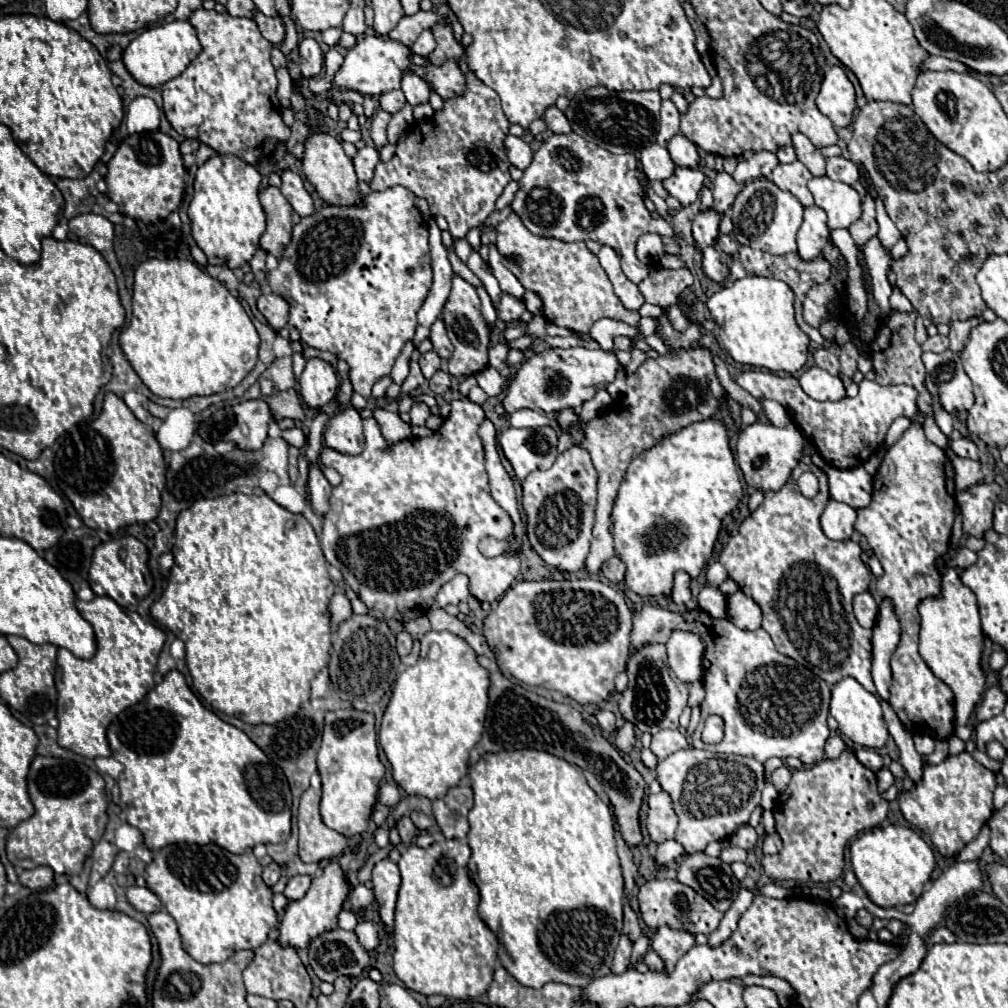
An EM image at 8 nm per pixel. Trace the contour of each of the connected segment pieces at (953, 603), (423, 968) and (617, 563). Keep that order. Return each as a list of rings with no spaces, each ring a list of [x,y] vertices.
[[[947,569],[941,579],[941,593],[923,599],[919,603],[919,615],[919,653],[929,669],[951,687],[955,695],[955,725],[967,725],[967,719],[985,689],[985,675],[981,671],[983,631],[975,593],[961,583],[955,569]]]
[[[451,839],[443,843],[433,843],[423,849],[419,845],[411,845],[405,855],[401,855],[401,887],[395,909],[395,931],[393,931],[393,969],[395,975],[405,983],[407,989],[423,993],[423,995],[445,995],[455,999],[473,999],[487,993],[489,983],[495,971],[497,959],[497,937],[489,931],[489,927],[477,917],[479,889],[471,881],[467,861],[471,849],[467,843]]]
[[[611,557],[611,559],[607,559],[603,563],[601,571],[611,583],[621,583],[621,577],[625,575],[625,565],[623,565],[623,561],[619,557]]]

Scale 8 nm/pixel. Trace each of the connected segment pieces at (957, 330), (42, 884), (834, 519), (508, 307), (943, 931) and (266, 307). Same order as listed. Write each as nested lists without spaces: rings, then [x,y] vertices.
[[[973,317],[973,319],[967,319],[967,323],[951,323],[951,331],[949,331],[949,339],[951,339],[951,351],[955,353],[961,353],[965,349],[965,343],[969,339],[969,331],[973,327],[977,327],[979,323],[983,323],[979,317]]]
[[[41,865],[29,871],[21,871],[19,873],[19,883],[29,887],[29,889],[45,889],[53,883],[53,869]]]
[[[831,499],[825,507],[825,513],[821,515],[821,527],[829,539],[843,541],[853,535],[855,519],[857,519],[857,513],[853,507]]]
[[[501,293],[495,309],[497,309],[497,315],[501,321],[513,323],[513,321],[521,321],[521,315],[525,311],[525,303],[509,293]]]
[[[937,927],[937,929],[933,929],[933,933],[929,933],[927,945],[933,945],[933,943],[955,943],[955,941],[957,941],[957,937],[947,927]]]
[[[265,291],[259,299],[257,299],[257,309],[259,313],[267,319],[267,323],[279,331],[281,327],[287,325],[287,319],[289,319],[289,305],[283,297],[277,297],[275,293],[271,291]]]

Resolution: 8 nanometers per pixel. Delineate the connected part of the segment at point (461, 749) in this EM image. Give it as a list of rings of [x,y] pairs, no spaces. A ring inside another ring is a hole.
[[[429,631],[421,639],[419,661],[413,667],[405,667],[397,675],[379,729],[379,745],[383,747],[391,763],[393,779],[407,795],[421,795],[431,801],[441,799],[451,787],[457,785],[461,777],[467,775],[469,751],[481,739],[485,725],[485,713],[489,703],[487,689],[489,673],[477,663],[477,655],[465,639],[447,631]]]

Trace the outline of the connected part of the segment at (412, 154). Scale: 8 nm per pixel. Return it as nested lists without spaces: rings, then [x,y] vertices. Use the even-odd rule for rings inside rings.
[[[445,21],[433,25],[437,47],[429,53],[431,65],[441,65],[449,59],[459,63],[465,75],[463,95],[445,99],[443,109],[423,123],[407,131],[407,137],[397,143],[395,157],[387,163],[375,165],[375,175],[369,183],[373,191],[403,185],[415,197],[425,197],[433,215],[443,215],[449,223],[449,233],[457,239],[465,237],[469,229],[479,227],[493,211],[495,201],[511,181],[509,159],[503,149],[503,139],[509,133],[509,121],[501,109],[499,95],[489,89],[465,63],[465,47],[455,39],[453,27]]]

